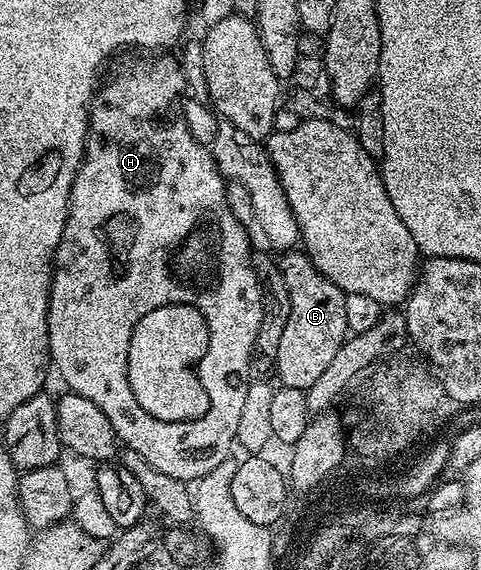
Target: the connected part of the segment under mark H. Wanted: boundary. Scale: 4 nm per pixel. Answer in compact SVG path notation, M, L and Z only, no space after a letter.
M158 53L155 55L158 55L155 59L119 58L117 62L113 64L113 67L115 67L114 72L110 75L110 80L108 80L107 83L105 80L105 82L99 86L98 90L94 93L94 98L90 101L88 118L86 120L86 148L82 154L80 169L72 181L70 198L66 205L64 233L60 233L60 245L56 249L52 260L50 308L46 314L48 317L48 341L50 342L50 361L53 370L58 370L59 377L70 386L67 388L69 388L73 394L79 395L80 397L88 397L88 401L92 401L92 405L96 405L97 408L100 409L100 413L104 413L104 417L108 417L108 421L112 421L112 429L118 434L119 440L121 440L129 450L140 453L140 457L144 457L144 461L148 461L148 465L160 469L160 473L168 473L168 477L197 481L205 477L212 469L216 469L216 465L220 465L220 461L231 458L232 452L230 452L230 446L233 448L236 443L236 425L240 422L240 412L244 409L244 393L252 381L250 374L250 357L254 354L254 342L258 336L260 321L262 320L262 290L258 288L258 278L254 272L250 238L248 238L246 231L240 225L240 221L236 221L236 217L232 217L232 209L228 209L226 179L214 163L211 148L207 146L207 144L205 147L204 144L197 143L197 141L194 140L194 135L190 132L190 127L186 124L185 117L182 116L182 94L186 91L186 75L182 72L181 65L170 56L173 54Z

